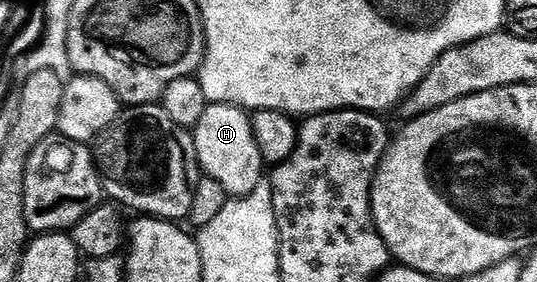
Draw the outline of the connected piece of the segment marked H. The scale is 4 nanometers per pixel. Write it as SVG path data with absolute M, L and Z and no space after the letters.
M234 103L206 106L203 117L199 117L199 123L192 128L192 133L197 163L202 172L208 178L219 181L228 195L246 195L263 182L261 170L266 170L267 164L259 153L259 145L255 145L253 120L246 108L236 107Z

